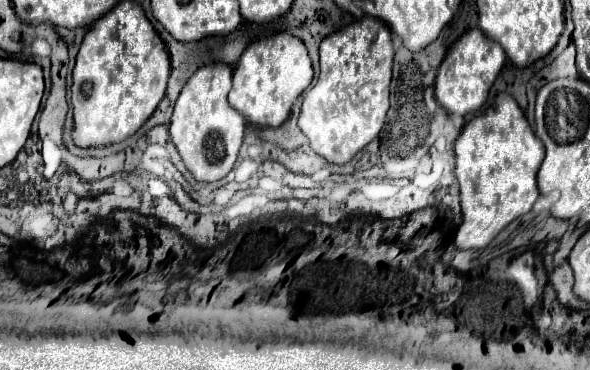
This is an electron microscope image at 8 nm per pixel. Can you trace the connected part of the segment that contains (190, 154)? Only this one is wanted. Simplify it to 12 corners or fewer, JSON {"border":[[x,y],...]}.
{"border":[[232,68],[190,76],[170,136],[198,182],[232,170],[246,120],[226,100]]}

